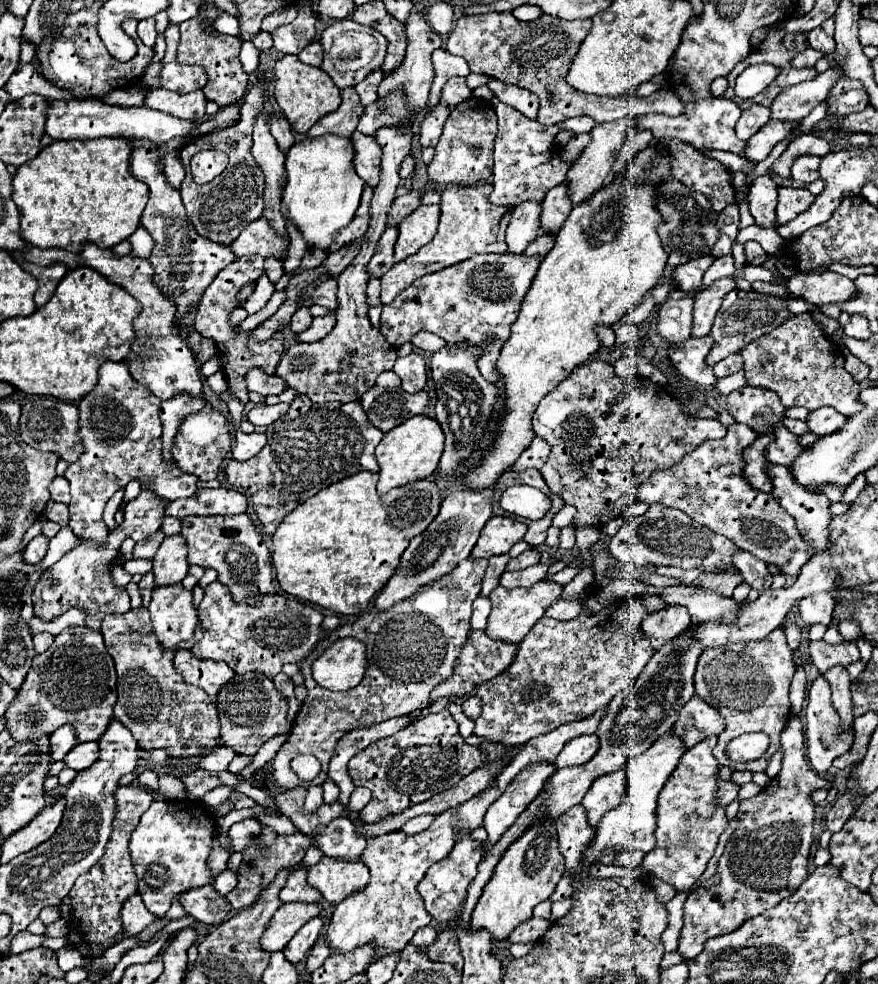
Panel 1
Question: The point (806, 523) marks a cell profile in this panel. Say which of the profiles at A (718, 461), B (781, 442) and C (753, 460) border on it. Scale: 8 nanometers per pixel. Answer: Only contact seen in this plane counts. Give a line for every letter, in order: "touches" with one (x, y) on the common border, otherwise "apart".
A: touches (794, 522)
B: touches (780, 465)
C: touches (769, 477)

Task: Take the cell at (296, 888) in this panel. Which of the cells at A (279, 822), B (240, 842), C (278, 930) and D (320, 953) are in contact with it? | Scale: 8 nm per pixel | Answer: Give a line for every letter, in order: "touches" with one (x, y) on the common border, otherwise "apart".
A: apart
B: apart
C: touches (301, 901)
D: apart

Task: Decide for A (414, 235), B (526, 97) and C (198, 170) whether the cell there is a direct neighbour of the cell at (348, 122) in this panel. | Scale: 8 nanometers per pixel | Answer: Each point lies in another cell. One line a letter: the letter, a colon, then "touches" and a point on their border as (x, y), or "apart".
A: apart
B: apart
C: apart

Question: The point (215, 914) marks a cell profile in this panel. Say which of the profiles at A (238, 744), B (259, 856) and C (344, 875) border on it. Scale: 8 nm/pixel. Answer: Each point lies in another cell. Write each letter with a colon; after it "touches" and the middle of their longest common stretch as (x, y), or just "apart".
A: apart
B: touches (228, 902)
C: apart

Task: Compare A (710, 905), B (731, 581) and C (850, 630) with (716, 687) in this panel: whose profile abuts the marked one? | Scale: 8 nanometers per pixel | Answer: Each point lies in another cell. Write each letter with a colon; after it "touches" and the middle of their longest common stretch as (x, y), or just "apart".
A: touches (782, 730)
B: apart
C: apart

